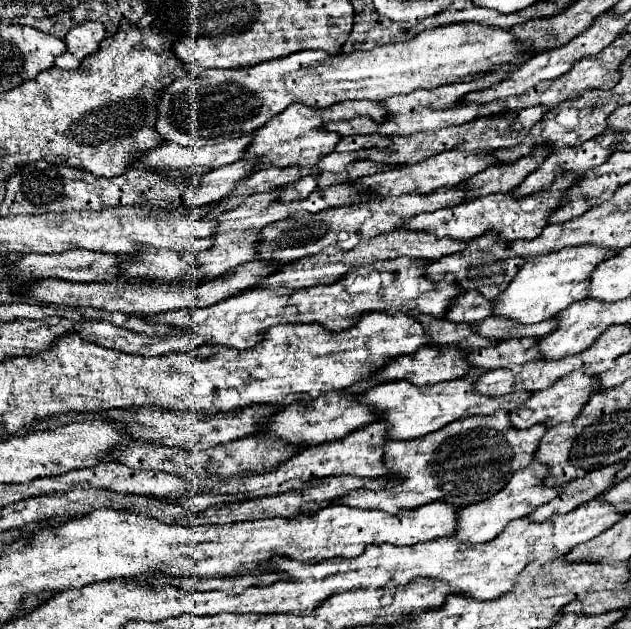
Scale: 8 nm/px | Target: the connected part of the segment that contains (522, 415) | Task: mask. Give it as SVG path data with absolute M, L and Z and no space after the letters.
M579 370L571 372L569 376L557 380L557 384L551 384L549 388L545 388L541 392L531 392L531 396L509 414L509 420L515 428L529 428L533 424L545 424L547 428L551 428L551 426L557 426L563 422L571 422L579 414L581 406L589 400L591 392L595 392L595 390L597 390L597 384L595 384L593 376L587 376Z

